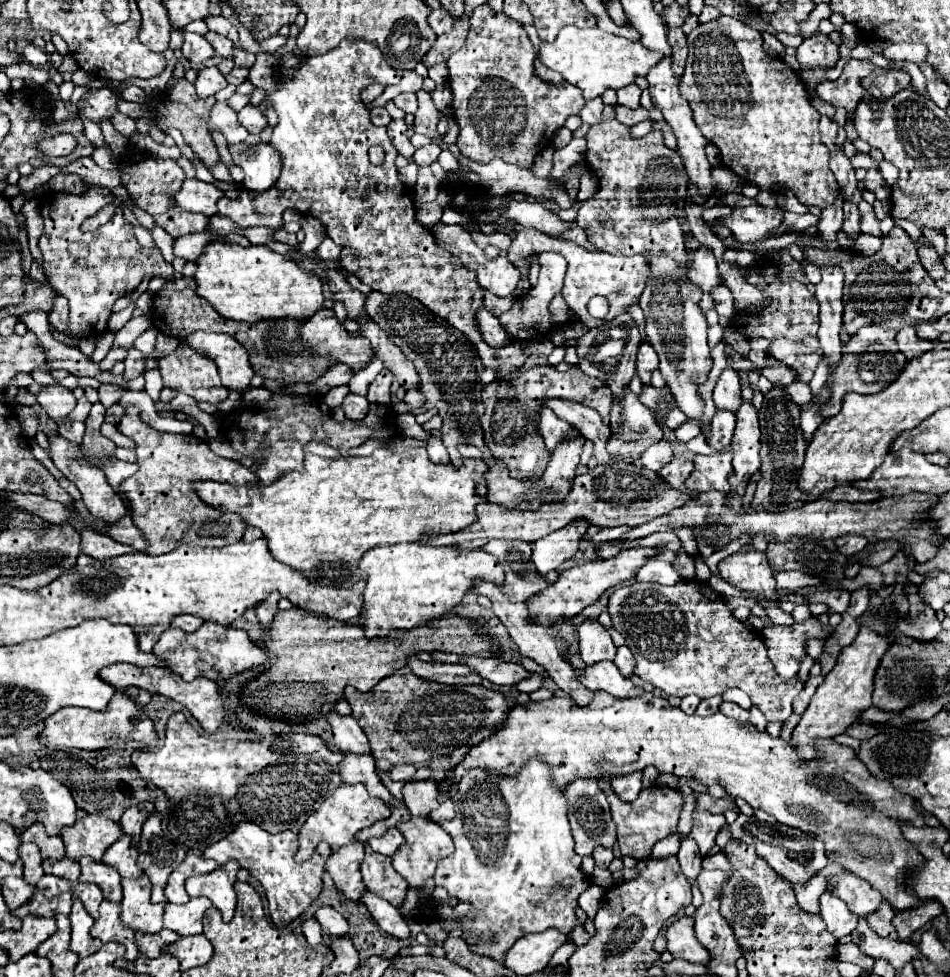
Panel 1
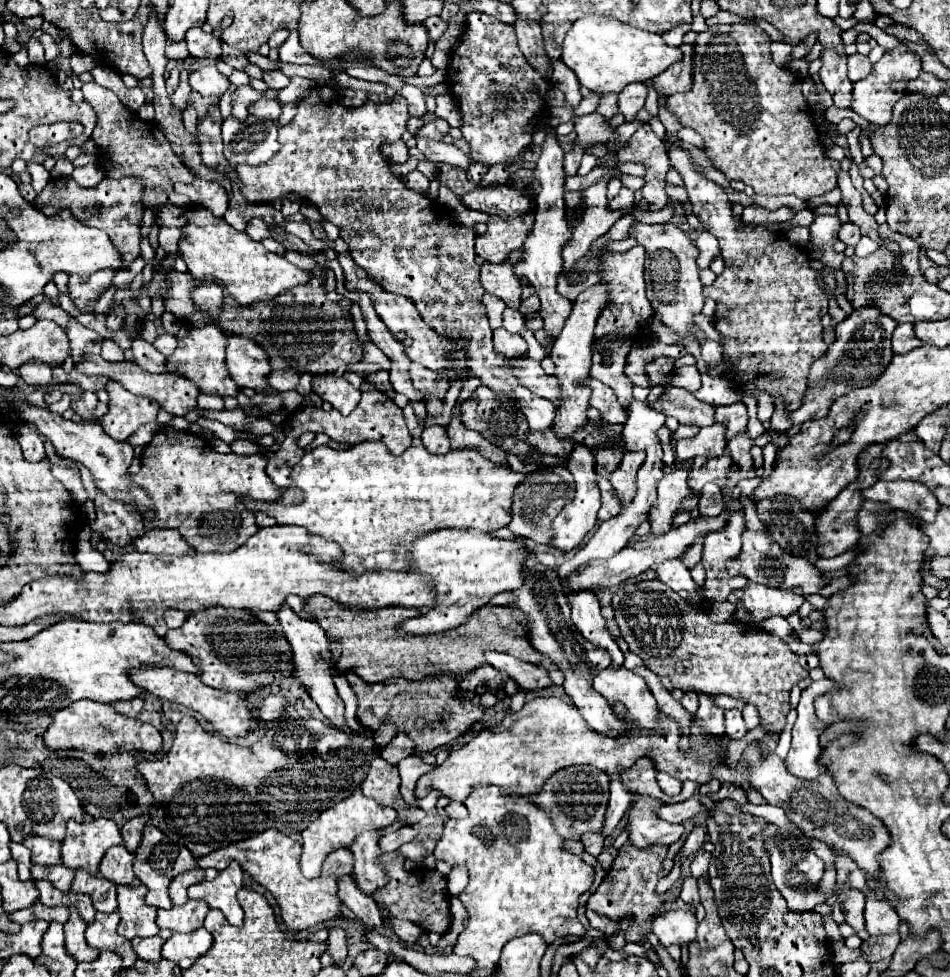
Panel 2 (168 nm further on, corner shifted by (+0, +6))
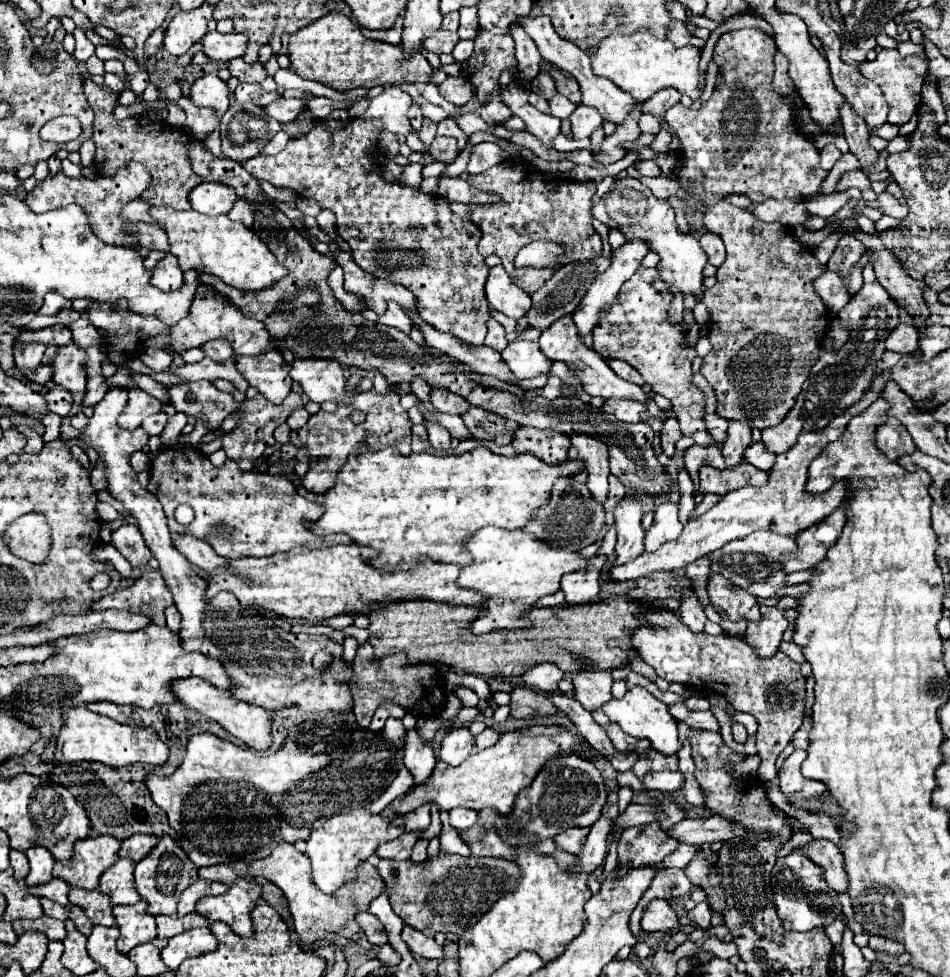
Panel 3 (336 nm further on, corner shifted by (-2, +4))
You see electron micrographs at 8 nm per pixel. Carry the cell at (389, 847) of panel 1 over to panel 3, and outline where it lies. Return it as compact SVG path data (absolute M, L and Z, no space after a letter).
M404 832L400 838L396 838L396 842L386 842L384 846L380 846L376 856L388 858L388 860L398 860L398 862L408 860L418 838L420 838L420 832Z

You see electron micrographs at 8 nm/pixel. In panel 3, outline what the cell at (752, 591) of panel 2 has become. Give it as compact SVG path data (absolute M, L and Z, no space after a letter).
M760 606L760 612L762 620L748 624L744 640L756 650L760 658L772 658L780 648L782 634L788 628L788 620L776 606Z

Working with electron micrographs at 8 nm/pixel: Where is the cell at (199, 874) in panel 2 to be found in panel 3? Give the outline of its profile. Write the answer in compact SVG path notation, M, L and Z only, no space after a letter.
M198 880L194 882L188 890L184 890L184 894L180 896L180 902L178 902L178 916L186 916L190 912L194 912L194 904L204 898L204 896L220 896L228 890L228 886L220 884L220 882L204 882L204 880Z

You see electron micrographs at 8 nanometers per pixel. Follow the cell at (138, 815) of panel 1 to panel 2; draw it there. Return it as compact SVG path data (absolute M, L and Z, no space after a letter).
M136 816L126 820L126 824L122 826L122 838L124 838L124 846L134 852L142 840L142 830L148 824L148 816Z

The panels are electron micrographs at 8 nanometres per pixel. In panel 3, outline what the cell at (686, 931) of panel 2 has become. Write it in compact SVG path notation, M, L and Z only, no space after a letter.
M652 900L644 910L642 928L646 932L672 932L678 928L678 916L666 900Z

